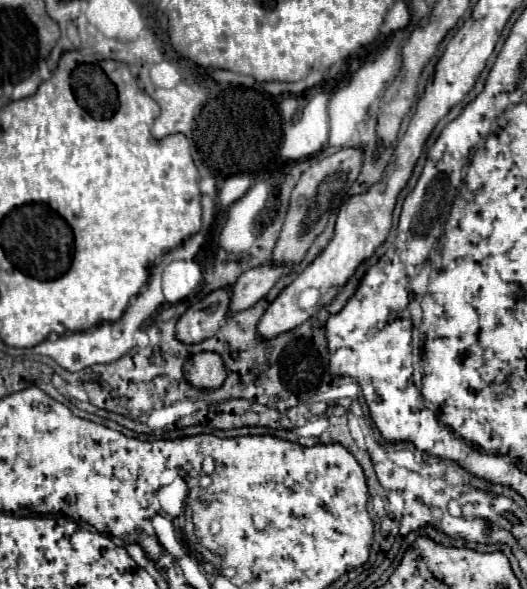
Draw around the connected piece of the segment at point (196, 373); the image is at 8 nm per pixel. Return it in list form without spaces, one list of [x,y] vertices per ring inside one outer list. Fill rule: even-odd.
[[[198,353],[198,355],[192,355],[184,363],[184,375],[192,387],[196,387],[200,391],[212,391],[224,383],[226,369],[224,369],[220,355]]]

